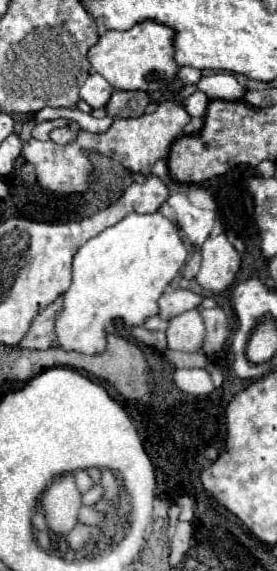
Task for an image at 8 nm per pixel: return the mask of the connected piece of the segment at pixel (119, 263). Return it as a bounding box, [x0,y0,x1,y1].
[55,214,187,354]

